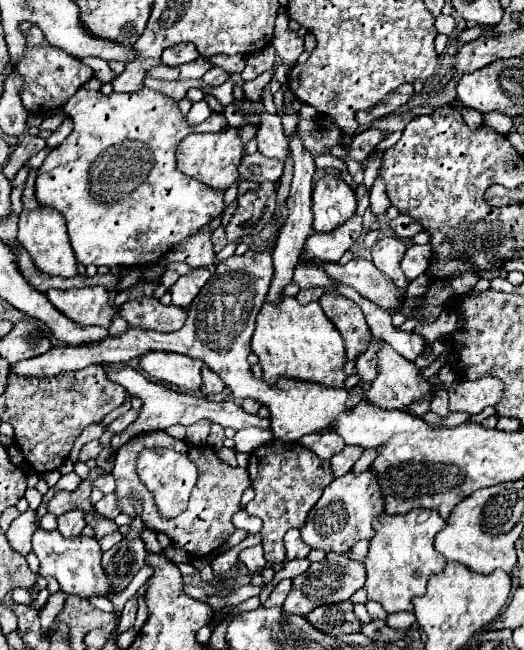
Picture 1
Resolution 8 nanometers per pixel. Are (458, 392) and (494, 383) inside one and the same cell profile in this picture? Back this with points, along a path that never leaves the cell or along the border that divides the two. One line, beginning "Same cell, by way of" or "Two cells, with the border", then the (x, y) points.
Same cell, by way of (476, 388)

